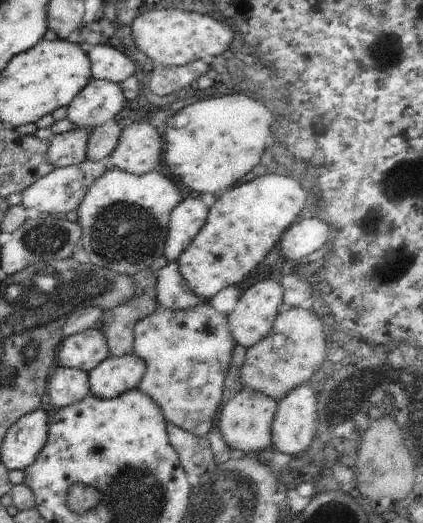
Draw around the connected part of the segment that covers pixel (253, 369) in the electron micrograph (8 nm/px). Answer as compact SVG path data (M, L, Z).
M291 306L288 311L278 313L269 335L246 352L240 374L243 387L280 402L291 390L309 382L326 361L327 335L323 327L322 319L313 310L303 306Z

